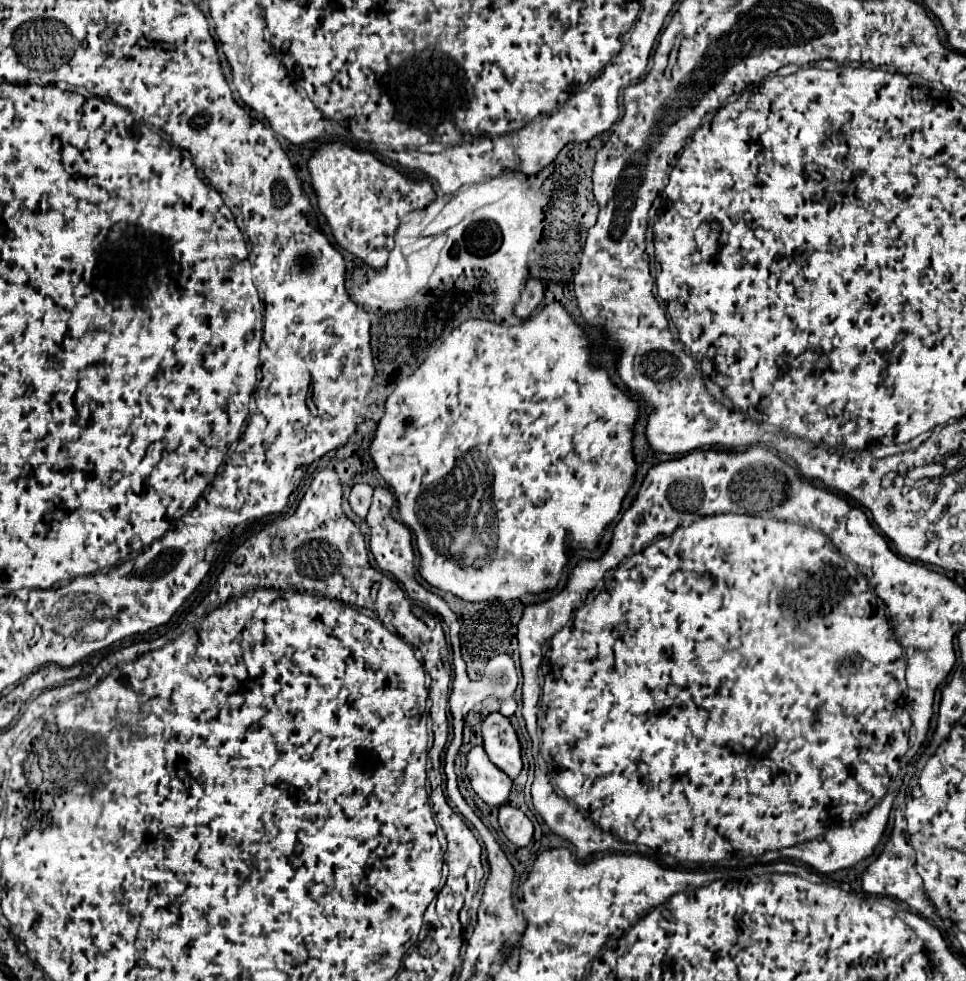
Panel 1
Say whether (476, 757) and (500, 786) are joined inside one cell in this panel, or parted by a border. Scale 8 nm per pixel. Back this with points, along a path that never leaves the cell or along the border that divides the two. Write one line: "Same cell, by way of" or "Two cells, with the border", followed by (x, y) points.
Same cell, by way of (491, 773)

